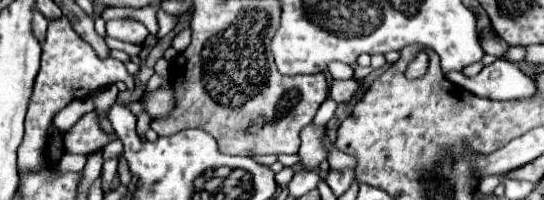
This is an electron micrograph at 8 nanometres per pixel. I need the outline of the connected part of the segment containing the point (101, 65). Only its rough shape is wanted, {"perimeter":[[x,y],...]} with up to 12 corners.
{"perimeter":[[67,16],[49,20],[19,146],[19,172],[45,162],[45,132],[73,100],[119,81]]}

